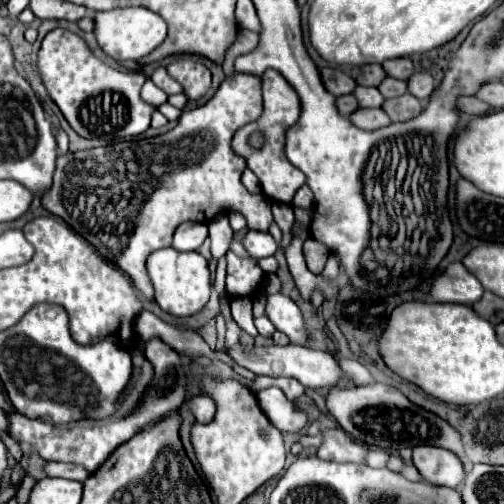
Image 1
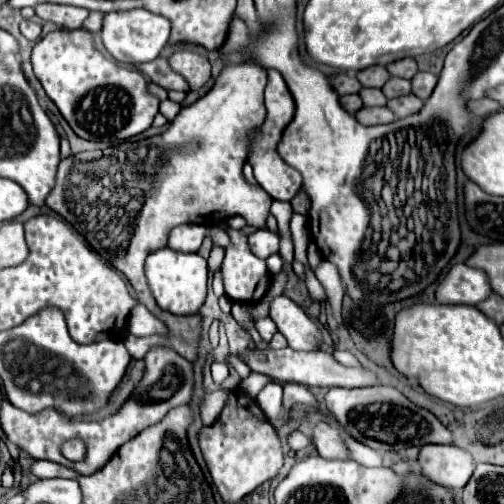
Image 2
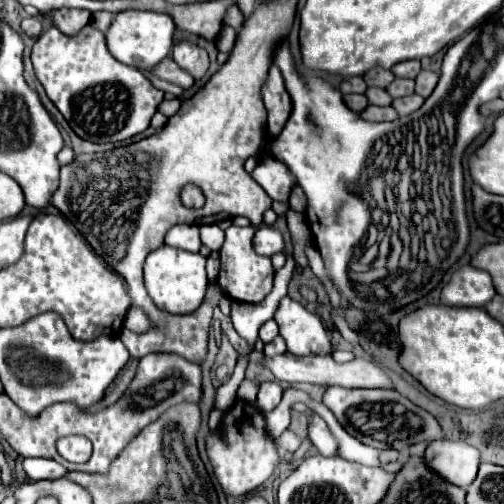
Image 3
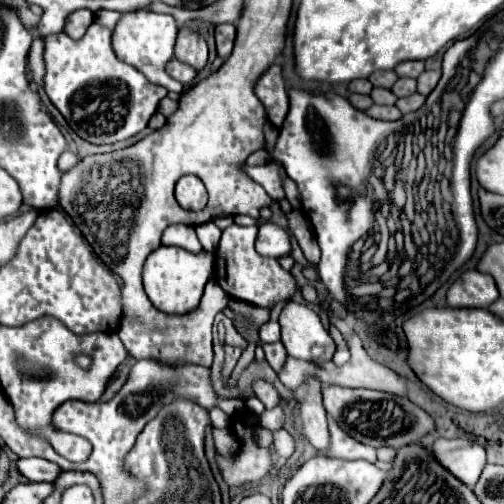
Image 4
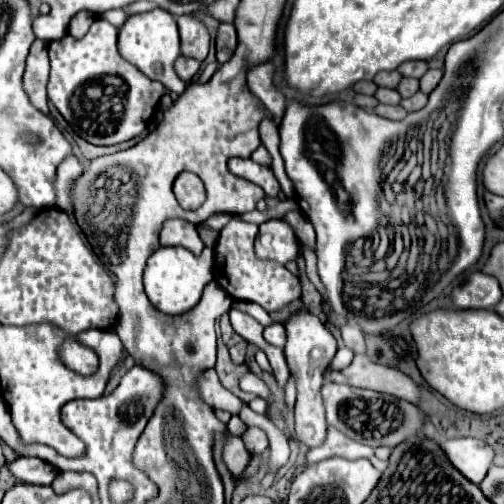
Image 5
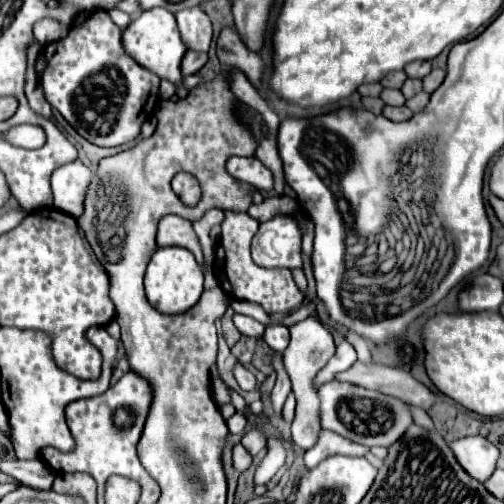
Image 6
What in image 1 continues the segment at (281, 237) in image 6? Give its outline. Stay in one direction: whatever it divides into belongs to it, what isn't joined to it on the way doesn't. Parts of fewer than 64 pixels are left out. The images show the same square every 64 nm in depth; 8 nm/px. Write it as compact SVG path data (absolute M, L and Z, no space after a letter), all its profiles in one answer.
M248 230L242 238L242 244L246 246L248 254L254 258L266 258L272 256L278 246L274 242L274 238L268 232L256 232L256 230Z

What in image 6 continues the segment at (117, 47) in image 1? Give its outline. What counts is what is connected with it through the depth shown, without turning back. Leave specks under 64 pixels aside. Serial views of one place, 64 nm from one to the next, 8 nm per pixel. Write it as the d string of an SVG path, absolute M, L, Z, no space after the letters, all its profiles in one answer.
M152 8L152 10L144 10L138 18L134 18L126 30L122 32L122 44L124 50L136 60L140 62L142 68L148 68L152 74L156 74L160 80L168 80L176 86L176 95L180 99L185 98L188 90L184 88L182 82L182 74L180 74L180 60L186 54L186 46L180 38L174 14L170 14L164 8Z

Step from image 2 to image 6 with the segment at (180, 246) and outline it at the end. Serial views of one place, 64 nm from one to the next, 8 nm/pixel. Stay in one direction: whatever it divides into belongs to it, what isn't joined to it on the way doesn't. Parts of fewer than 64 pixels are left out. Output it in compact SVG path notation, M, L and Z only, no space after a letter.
M164 216L158 226L158 246L182 246L190 250L198 262L202 262L200 240L192 228L192 222L180 216Z

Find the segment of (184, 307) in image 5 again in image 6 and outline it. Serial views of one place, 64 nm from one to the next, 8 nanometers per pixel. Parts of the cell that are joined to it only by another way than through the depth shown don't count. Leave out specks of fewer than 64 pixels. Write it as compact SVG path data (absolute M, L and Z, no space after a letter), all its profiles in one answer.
M178 246L158 248L148 262L146 278L144 278L146 296L148 296L150 304L156 310L160 310L162 314L182 314L182 312L190 310L200 300L200 294L204 290L204 274L212 266L213 260L210 258L205 260L203 264L198 264L194 260L192 252L178 248Z

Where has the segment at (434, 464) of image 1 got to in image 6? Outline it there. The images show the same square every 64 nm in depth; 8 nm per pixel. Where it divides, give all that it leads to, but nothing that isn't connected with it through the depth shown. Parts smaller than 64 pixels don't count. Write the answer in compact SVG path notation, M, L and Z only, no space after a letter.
M466 436L448 444L458 464L478 482L486 482L498 460L498 448L482 436Z

